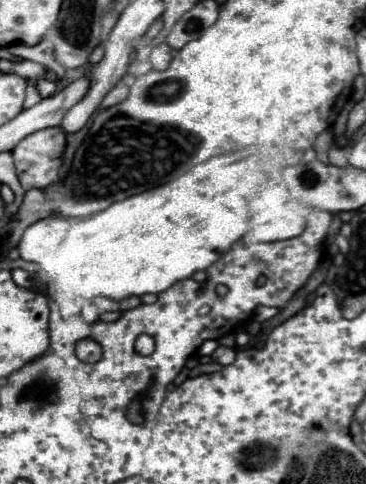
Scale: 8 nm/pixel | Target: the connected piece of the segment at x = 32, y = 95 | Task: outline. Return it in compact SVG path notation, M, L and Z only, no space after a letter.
M27 79L27 99L25 99L25 107L33 107L35 103L39 103L41 101L41 95L39 95L39 91L37 91L37 79Z

